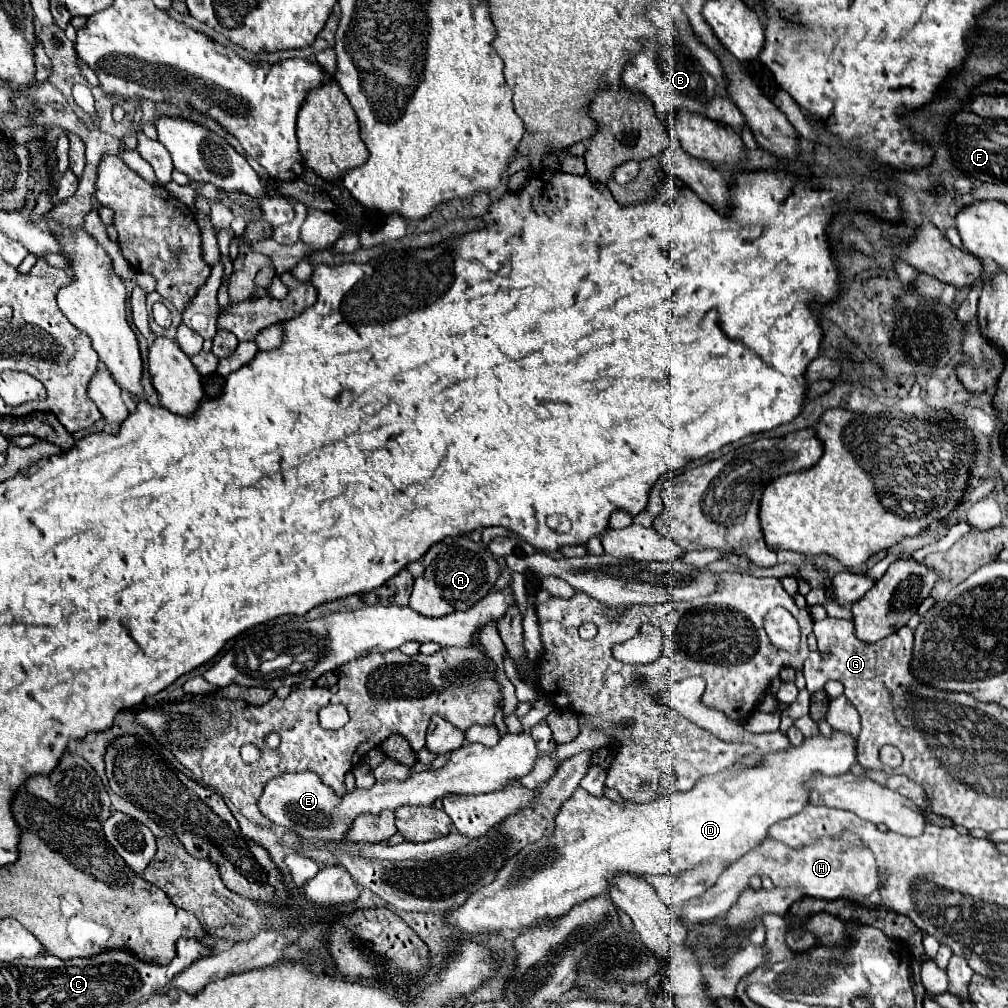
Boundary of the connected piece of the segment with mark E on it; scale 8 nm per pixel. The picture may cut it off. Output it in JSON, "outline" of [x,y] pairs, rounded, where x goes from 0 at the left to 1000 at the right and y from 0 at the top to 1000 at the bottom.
{"outline":[[[502,728],[496,736],[488,742],[478,738],[464,738],[448,746],[446,754],[435,764],[421,764],[415,768],[407,768],[403,776],[373,776],[367,784],[351,782],[341,790],[331,790],[327,782],[312,770],[312,766],[298,766],[298,768],[282,768],[268,774],[262,780],[262,788],[256,796],[258,806],[266,810],[274,819],[284,823],[296,825],[304,833],[323,835],[335,833],[341,825],[349,819],[353,810],[357,808],[377,808],[379,804],[395,804],[397,800],[413,798],[413,800],[427,800],[435,792],[444,788],[480,788],[490,784],[500,784],[514,776],[516,772],[524,770],[534,754],[536,746],[532,736],[526,728]]]}

